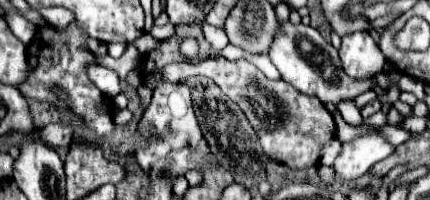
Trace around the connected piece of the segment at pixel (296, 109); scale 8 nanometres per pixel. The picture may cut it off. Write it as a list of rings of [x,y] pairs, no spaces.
[[[225,58],[201,60],[195,64],[173,62],[165,66],[161,72],[157,72],[157,76],[163,82],[181,82],[191,76],[211,78],[221,88],[221,92],[227,94],[229,100],[237,102],[237,106],[243,110],[243,114],[247,116],[247,120],[259,136],[263,154],[269,160],[279,162],[291,170],[315,166],[319,162],[319,152],[323,144],[335,136],[335,120],[331,120],[331,112],[317,98],[301,94],[283,80],[265,78],[263,72],[257,70],[245,58],[233,62]]]

